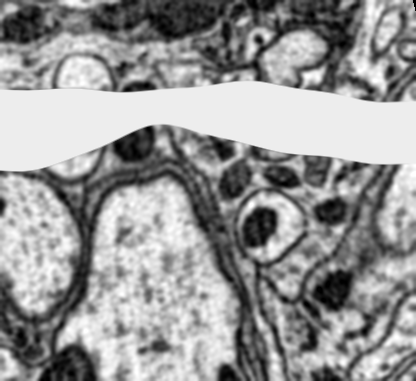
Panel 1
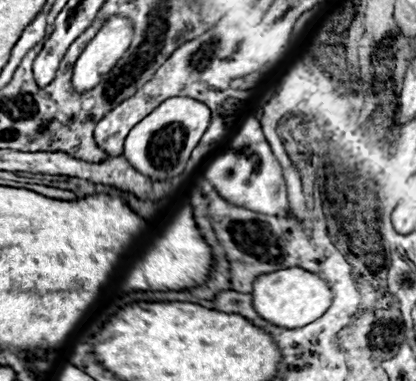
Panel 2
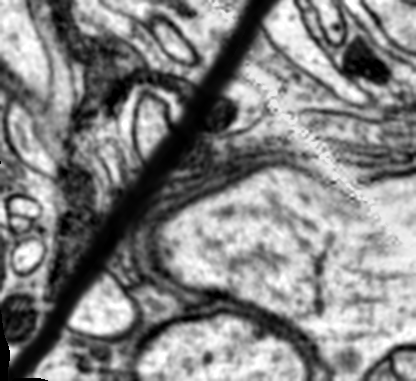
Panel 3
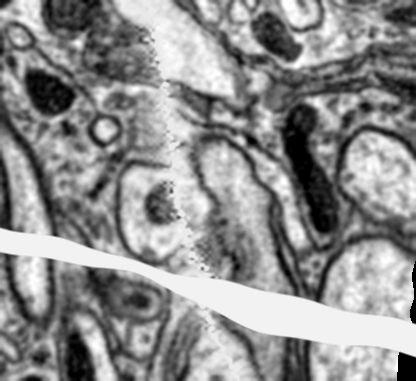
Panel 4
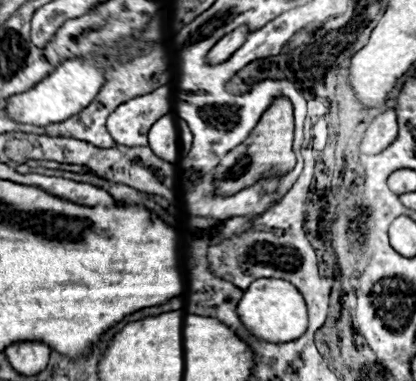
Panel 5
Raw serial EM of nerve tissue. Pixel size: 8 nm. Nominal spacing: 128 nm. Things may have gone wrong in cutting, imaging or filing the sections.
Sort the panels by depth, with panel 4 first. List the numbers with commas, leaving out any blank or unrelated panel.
4, 5, 3, 2, 1

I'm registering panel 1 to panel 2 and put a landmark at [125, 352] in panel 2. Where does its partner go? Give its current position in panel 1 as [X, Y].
[40, 314]

